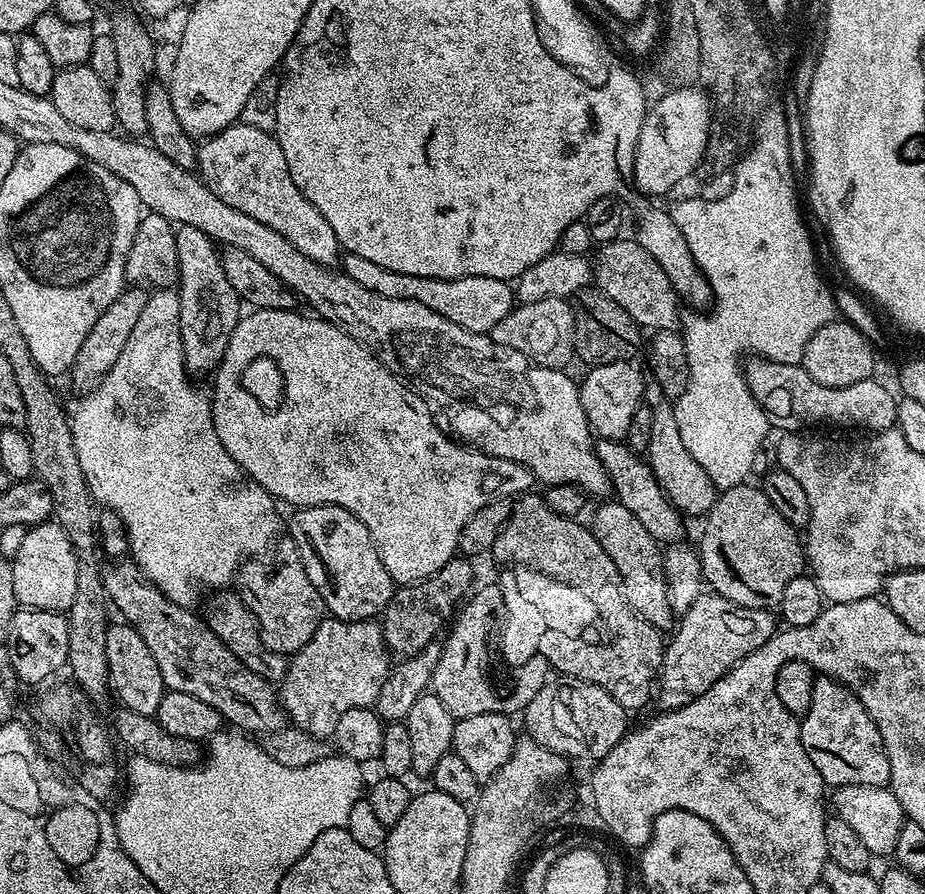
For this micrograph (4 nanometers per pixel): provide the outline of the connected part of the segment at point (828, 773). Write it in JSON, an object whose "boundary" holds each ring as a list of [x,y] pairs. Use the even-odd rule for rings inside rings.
{"boundary":[[[817,675],[810,710],[800,720],[800,737],[810,762],[814,762],[825,785],[857,784],[882,788],[891,781],[890,758],[882,742],[879,723],[873,713],[862,706],[859,695],[849,685],[830,676]]]}

